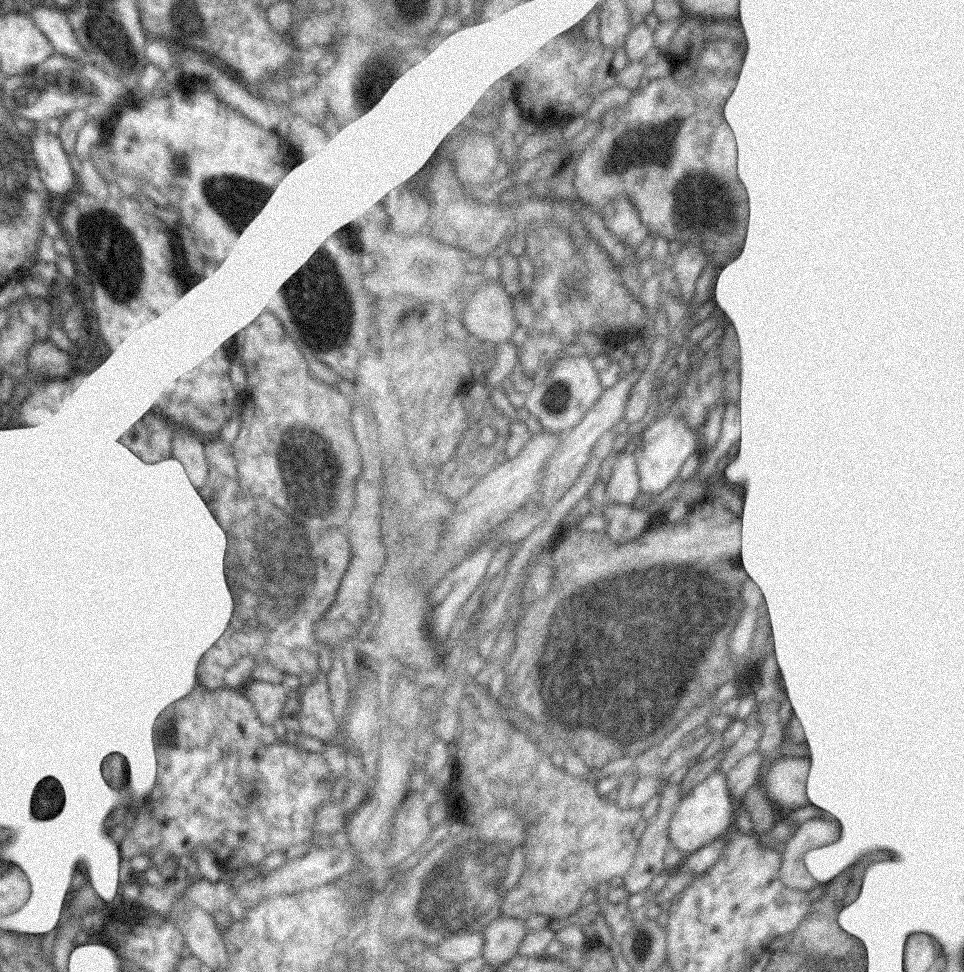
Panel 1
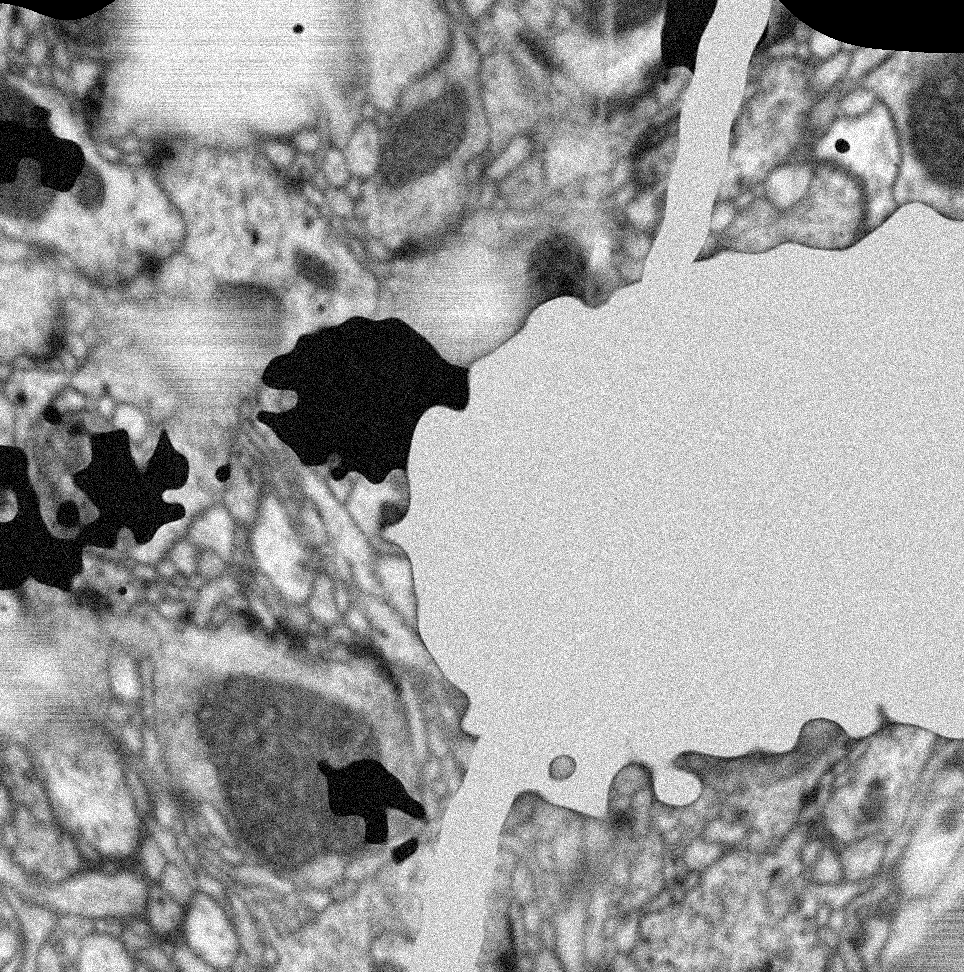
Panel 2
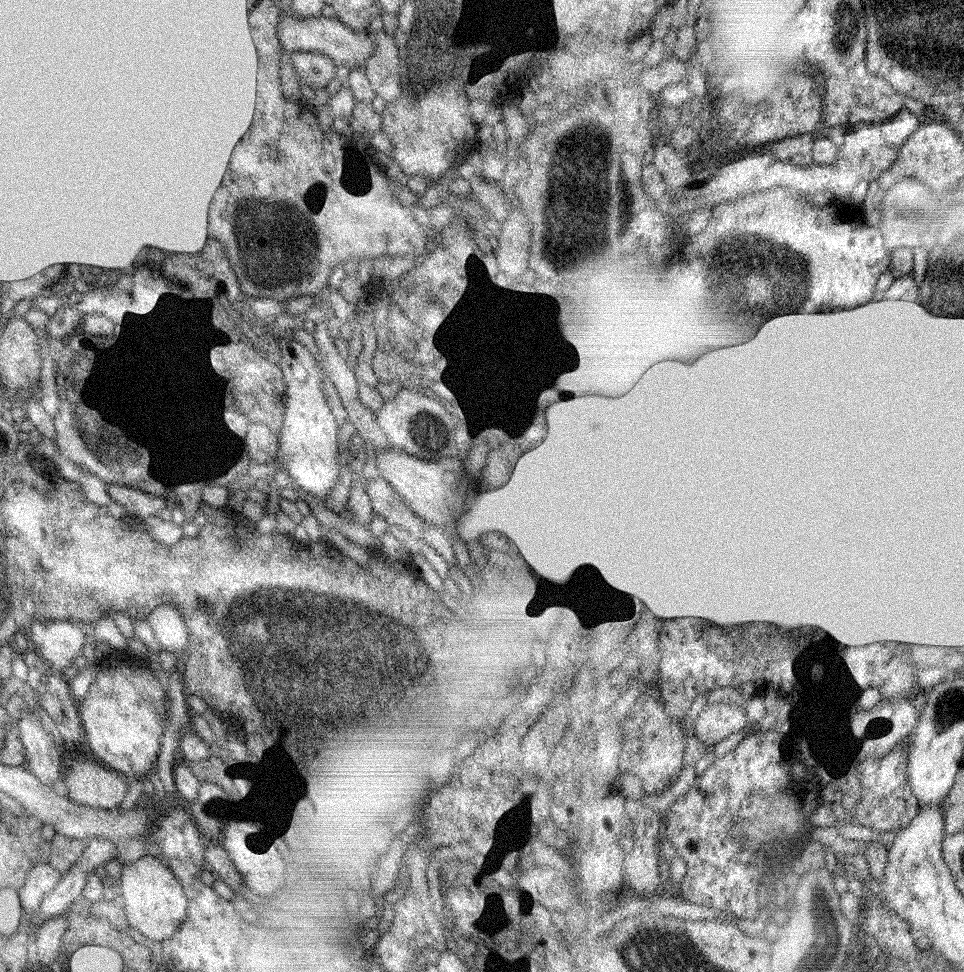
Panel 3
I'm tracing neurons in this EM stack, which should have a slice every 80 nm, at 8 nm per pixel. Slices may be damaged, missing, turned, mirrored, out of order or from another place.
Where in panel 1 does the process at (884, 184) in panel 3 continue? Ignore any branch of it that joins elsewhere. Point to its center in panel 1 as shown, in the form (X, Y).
(16, 46)

